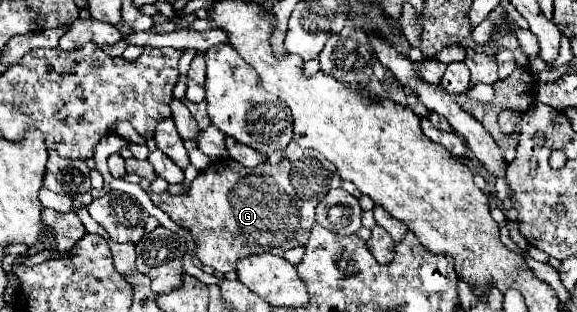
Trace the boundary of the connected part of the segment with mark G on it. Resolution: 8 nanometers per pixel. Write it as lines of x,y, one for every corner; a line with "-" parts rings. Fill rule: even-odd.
295,144
295,156
283,158
277,166
269,166
267,162
255,168
241,166
235,160
223,160
213,162
209,168
199,172
199,176
191,182
191,188
187,194
155,194
151,190
151,182
141,178
141,188
149,194
153,204
161,208
165,214
171,216
179,226
187,228
195,240
199,242
197,258
203,266
211,266
217,272
235,272
237,262
251,254
285,254
289,248
305,246
309,238
309,230
315,224
315,208
317,202
329,192
329,182
341,182
335,166
331,162
325,162
321,154
315,150
309,152

